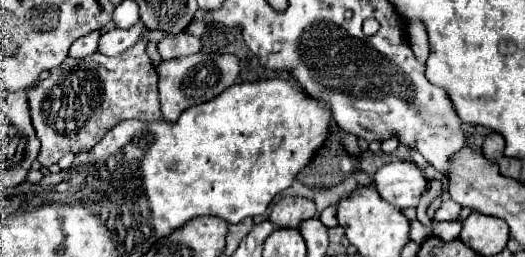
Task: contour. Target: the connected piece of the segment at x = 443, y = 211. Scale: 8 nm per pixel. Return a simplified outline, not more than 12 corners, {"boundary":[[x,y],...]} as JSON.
{"boundary":[[445,198],[435,220],[457,220],[461,204]]}

